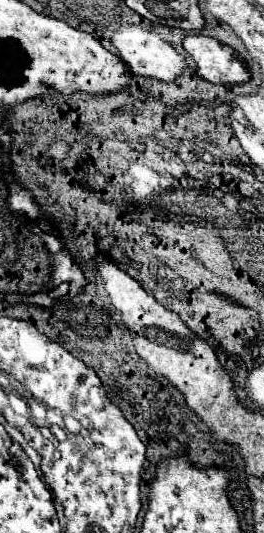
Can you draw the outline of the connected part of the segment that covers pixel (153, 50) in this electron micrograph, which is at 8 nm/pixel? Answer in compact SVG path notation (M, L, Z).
M121 25L111 41L117 47L121 61L127 65L127 69L133 75L143 75L143 77L151 77L151 79L157 79L163 83L173 83L187 69L187 61L183 55L179 55L159 35L149 33L149 31L141 29L139 25Z

